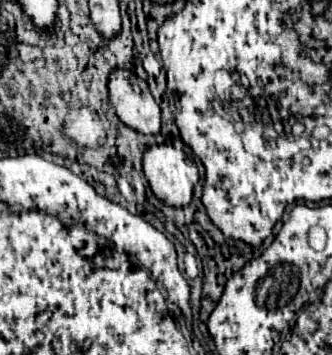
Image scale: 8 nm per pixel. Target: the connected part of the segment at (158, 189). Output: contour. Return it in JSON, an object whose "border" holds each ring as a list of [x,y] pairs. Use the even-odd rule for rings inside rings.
{"border":[[[168,144],[150,146],[144,152],[144,174],[154,196],[174,208],[190,204],[194,186],[200,180],[196,162]]]}

